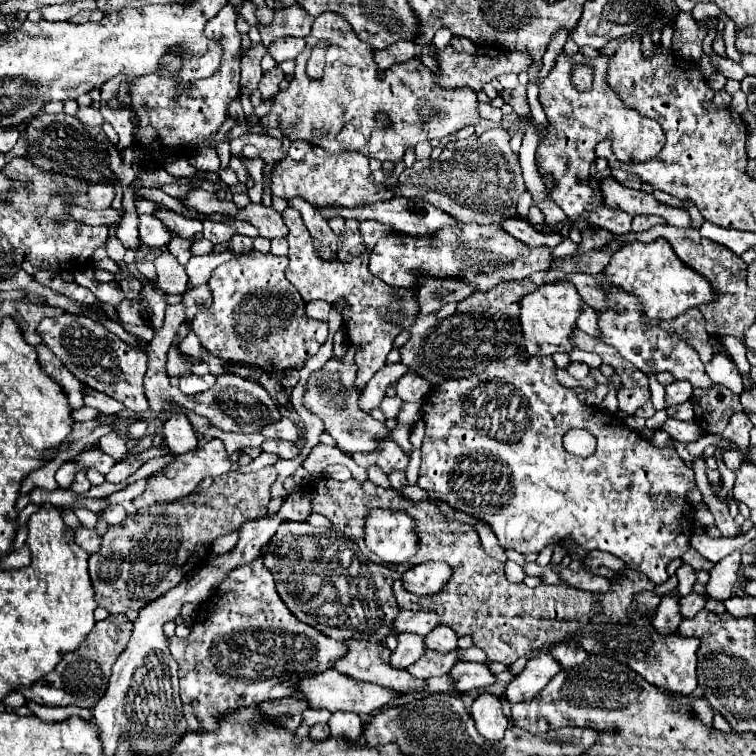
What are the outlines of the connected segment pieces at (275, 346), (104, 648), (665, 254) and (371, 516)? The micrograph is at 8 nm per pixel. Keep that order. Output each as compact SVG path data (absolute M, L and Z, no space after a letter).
M251 251L247 255L237 255L231 261L219 265L209 277L213 303L203 313L197 313L191 323L191 329L199 337L199 343L213 355L231 363L251 363L263 367L265 371L283 371L289 367L301 369L303 363L311 355L315 355L327 341L327 323L315 321L305 315L305 303L299 291L293 283L285 279L287 263L287 257Z
M109 615L107 619L97 621L93 631L87 635L87 639L75 651L65 653L61 663L49 675L39 679L35 685L15 687L15 691L23 693L25 699L47 707L77 705L77 707L93 709L93 703L97 703L97 699L101 699L101 695L105 693L105 687L109 685L111 667L121 655L121 651L127 647L131 633L133 633L133 623L125 615Z
M661 237L651 243L633 241L615 251L609 267L605 267L605 275L609 275L611 283L617 283L619 287L625 287L625 291L637 295L645 303L645 313L651 319L675 319L691 307L715 301L715 291L709 279L685 265Z
M369 509L363 527L363 541L387 565L399 565L409 561L417 549L419 539L409 523L401 523L401 511Z

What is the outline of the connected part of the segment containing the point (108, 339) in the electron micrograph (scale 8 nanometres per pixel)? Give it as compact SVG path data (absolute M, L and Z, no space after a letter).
M73 313L45 317L37 327L37 335L61 359L61 363L87 387L123 401L125 407L135 413L143 413L149 409L143 391L143 377L147 371L145 351L121 341L119 337L109 333L103 325L87 317L77 317Z

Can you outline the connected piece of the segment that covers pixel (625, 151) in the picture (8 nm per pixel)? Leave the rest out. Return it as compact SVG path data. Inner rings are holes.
M581 53L575 57L559 55L551 73L539 87L539 101L547 115L547 135L537 145L535 161L541 179L551 179L553 187L547 187L547 199L557 203L569 221L579 219L593 201L593 189L589 183L591 163L595 161L595 145L611 133L613 151L622 163L645 163L653 159L665 145L665 133L655 119L639 115L629 109L617 93L605 83L609 57L585 59ZM585 63L593 67L593 87L589 91L577 91L573 85L575 65Z

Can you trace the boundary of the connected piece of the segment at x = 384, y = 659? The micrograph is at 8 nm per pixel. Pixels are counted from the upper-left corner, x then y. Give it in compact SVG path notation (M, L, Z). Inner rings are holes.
M349 639L345 641L347 653L333 663L333 669L339 673L357 679L357 681L369 681L377 683L381 687L389 687L393 691L401 693L411 693L411 691L421 691L423 681L413 679L407 671L399 671L389 667L389 647L383 643L371 643L371 641L357 641Z

